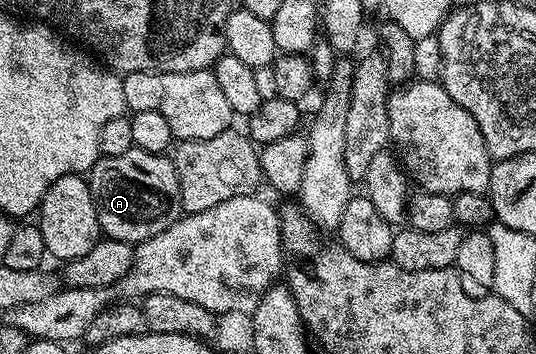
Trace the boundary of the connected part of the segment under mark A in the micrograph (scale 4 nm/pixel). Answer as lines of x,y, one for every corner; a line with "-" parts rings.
134,146
129,153
121,153
121,157
104,155
91,166
89,182
99,230
106,238
138,245
149,237
157,237
157,233
169,229
181,218
183,206
177,169
174,158
166,154
145,153

